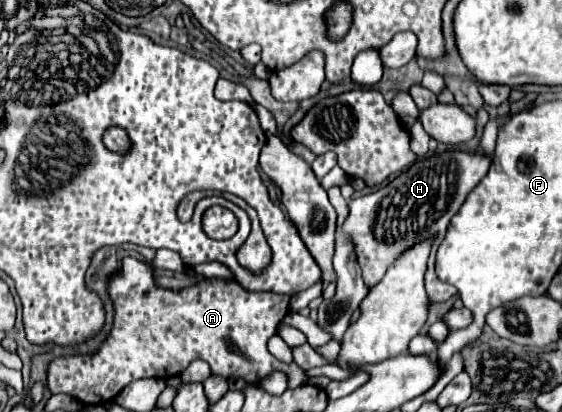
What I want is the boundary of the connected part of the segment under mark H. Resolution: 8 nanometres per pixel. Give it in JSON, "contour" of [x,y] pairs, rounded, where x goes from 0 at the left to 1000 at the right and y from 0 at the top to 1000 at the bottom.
{"contour":[[[813,364],[770,374],[767,383],[738,393],[724,417],[710,422],[685,456],[674,456],[671,466],[639,481],[625,481],[621,524],[610,539],[607,558],[628,592],[653,699],[664,699],[671,694],[671,684],[678,684],[685,655],[696,646],[699,631],[706,631],[714,612],[728,607],[728,597],[738,597],[742,587],[756,587],[756,578],[770,578],[763,646],[756,660],[760,723],[767,733],[795,733],[802,718],[813,714],[802,689],[792,689],[774,670],[774,612],[792,573],[799,534],[820,505],[831,471],[867,422],[870,393],[874,388],[859,374],[827,374]]]}

